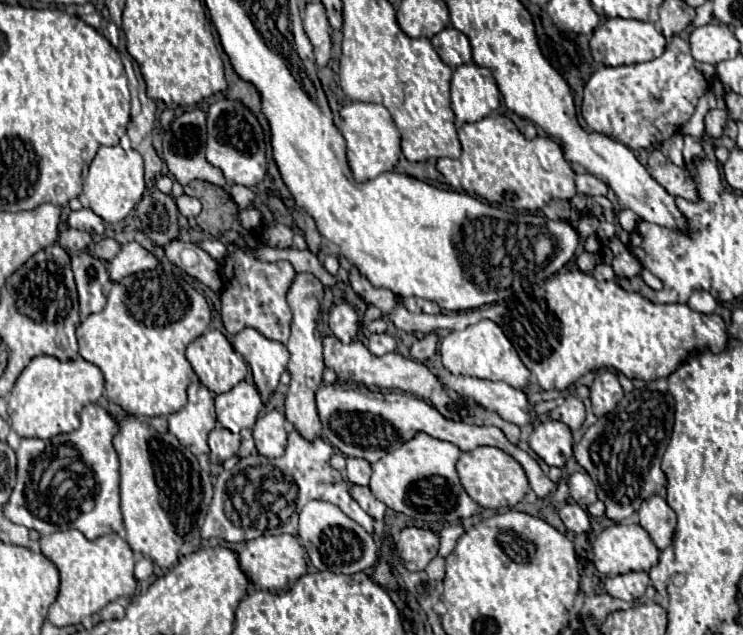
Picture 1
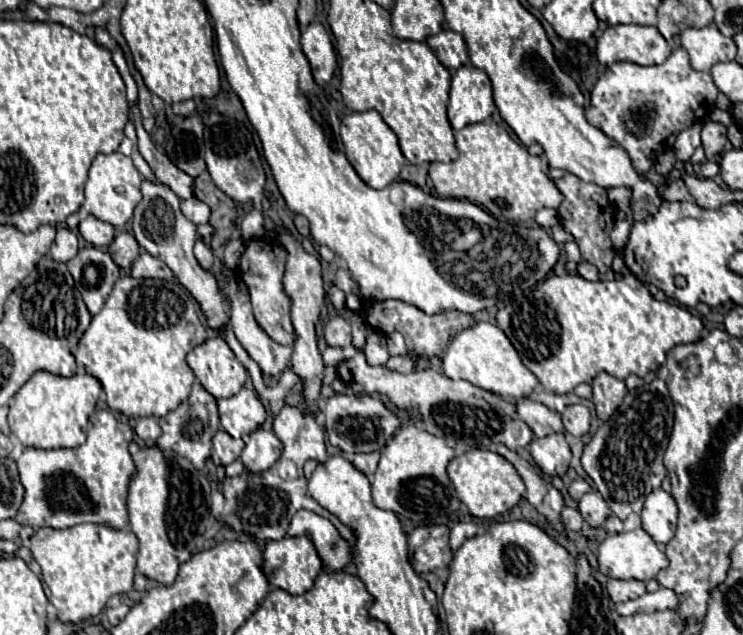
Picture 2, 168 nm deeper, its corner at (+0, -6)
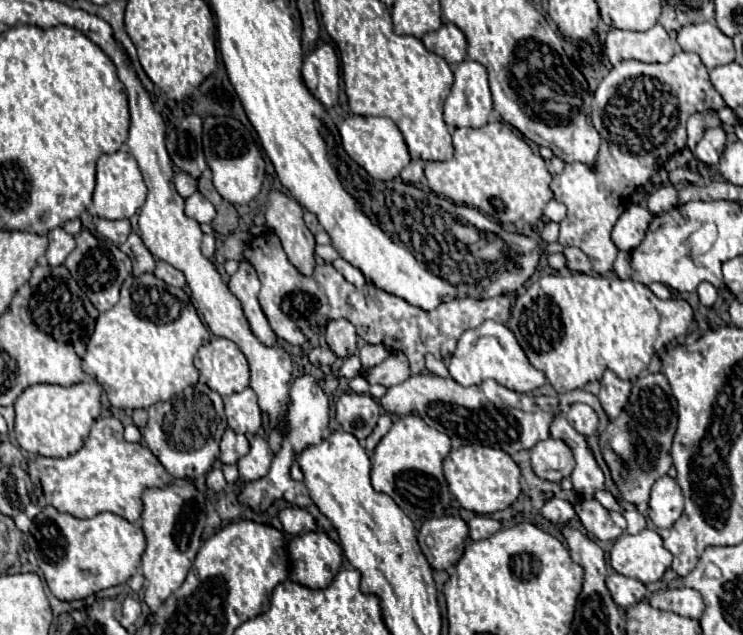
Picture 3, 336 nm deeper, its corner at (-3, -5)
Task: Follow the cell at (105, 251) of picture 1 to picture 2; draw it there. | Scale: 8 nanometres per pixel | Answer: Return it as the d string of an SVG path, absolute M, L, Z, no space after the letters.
M122 231L122 233L118 233L116 239L110 243L108 253L110 253L110 257L114 259L114 263L116 263L120 269L128 271L128 269L130 269L130 263L140 255L140 245L138 245L138 241L134 239L132 233Z

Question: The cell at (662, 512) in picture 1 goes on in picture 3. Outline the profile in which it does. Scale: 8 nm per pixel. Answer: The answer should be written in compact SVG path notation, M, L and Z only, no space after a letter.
M661 476L651 490L649 518L661 530L669 530L683 510L683 492L675 478Z

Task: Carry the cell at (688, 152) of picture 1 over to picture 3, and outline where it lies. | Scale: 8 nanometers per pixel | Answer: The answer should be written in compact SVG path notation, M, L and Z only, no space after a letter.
M705 110L705 112L693 114L693 116L687 120L687 136L689 136L687 146L693 150L693 146L703 138L705 130L715 128L715 126L721 126L721 120L719 120L717 112Z

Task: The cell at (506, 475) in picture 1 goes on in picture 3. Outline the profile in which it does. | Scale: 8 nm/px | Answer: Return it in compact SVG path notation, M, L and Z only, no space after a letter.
M463 446L459 450L451 450L447 458L443 460L443 472L449 484L449 492L457 498L457 502L465 510L473 510L479 514L491 514L497 510L505 510L521 494L519 466L511 460L507 452L497 450L497 448Z

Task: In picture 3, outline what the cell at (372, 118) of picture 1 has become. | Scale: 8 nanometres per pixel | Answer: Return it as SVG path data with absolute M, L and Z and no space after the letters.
M349 116L339 128L341 142L345 152L363 166L377 180L393 180L399 172L409 164L407 144L401 136L401 130L395 126L391 118L375 118L375 116Z

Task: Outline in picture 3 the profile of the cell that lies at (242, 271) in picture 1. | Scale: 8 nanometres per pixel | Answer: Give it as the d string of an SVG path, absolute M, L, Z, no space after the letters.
M265 230L261 236L253 238L243 256L253 264L259 274L259 302L271 324L271 330L277 334L279 340L301 346L309 342L309 332L319 330L329 320L347 318L367 344L383 344L391 352L403 352L409 360L411 374L419 374L425 370L427 354L433 354L435 358L451 356L457 346L457 340L465 330L477 328L485 320L507 322L511 316L511 298L507 294L483 300L469 296L455 298L449 302L441 302L435 310L427 312L373 284L357 288L347 282L343 274L339 274L331 264L325 262L319 262L311 276L303 276L289 262L277 234L273 234L271 230Z

